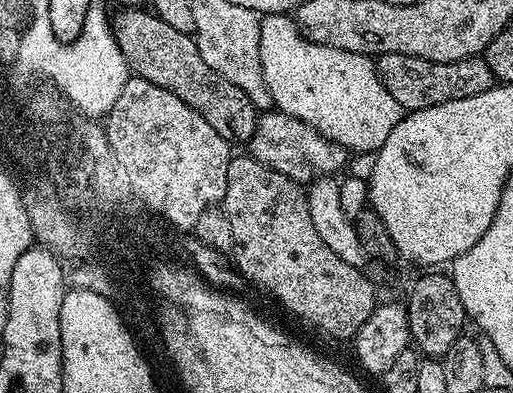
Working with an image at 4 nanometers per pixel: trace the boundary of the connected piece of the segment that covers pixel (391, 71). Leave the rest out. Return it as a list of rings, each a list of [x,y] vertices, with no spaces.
[[[387,53],[377,56],[376,66],[380,81],[396,97],[403,112],[428,109],[432,105],[444,105],[444,101],[456,101],[460,97],[472,97],[495,86],[496,80],[485,58],[475,57],[460,61],[424,61],[420,57],[408,57],[404,53]]]

